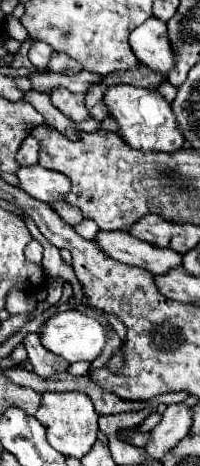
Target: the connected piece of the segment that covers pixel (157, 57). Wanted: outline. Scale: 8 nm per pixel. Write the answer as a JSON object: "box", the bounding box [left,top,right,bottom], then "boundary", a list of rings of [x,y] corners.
{"box":[129,17,175,77],"boundary":[[[149,17],[143,25],[131,31],[129,43],[137,59],[149,69],[167,77],[169,69],[175,65],[173,49],[167,37],[167,25],[155,17]]]}

